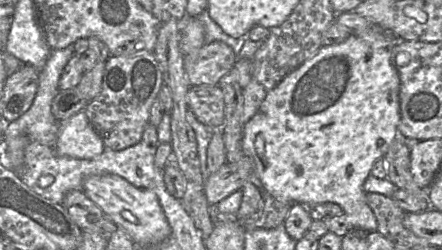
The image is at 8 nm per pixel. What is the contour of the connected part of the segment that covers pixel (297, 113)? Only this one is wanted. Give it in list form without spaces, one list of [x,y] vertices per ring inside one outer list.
[[[372,26],[363,32],[352,32],[343,42],[330,46],[322,46],[310,59],[286,76],[263,101],[259,111],[243,126],[242,148],[244,156],[249,156],[255,164],[255,175],[261,181],[264,188],[281,202],[311,205],[334,202],[339,204],[347,221],[353,229],[365,231],[377,230],[377,219],[366,202],[363,184],[370,175],[374,163],[380,157],[384,157],[390,144],[399,137],[398,124],[400,121],[400,79],[397,70],[391,63],[391,51],[398,42],[396,36],[385,31],[380,26]]]

